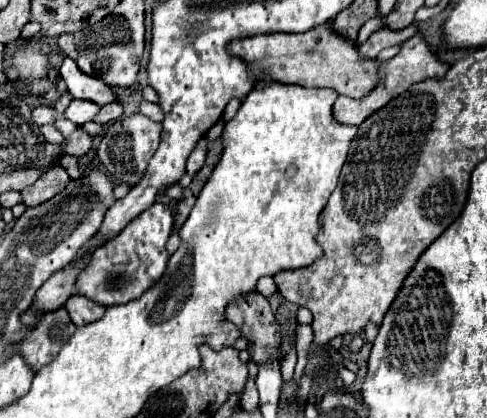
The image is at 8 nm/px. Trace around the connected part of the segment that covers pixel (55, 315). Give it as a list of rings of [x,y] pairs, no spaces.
[[[65,308],[47,312],[37,328],[29,332],[25,340],[21,340],[19,352],[23,354],[27,364],[33,366],[33,370],[39,370],[59,354],[59,350],[73,336],[73,332],[75,324],[71,322]]]

